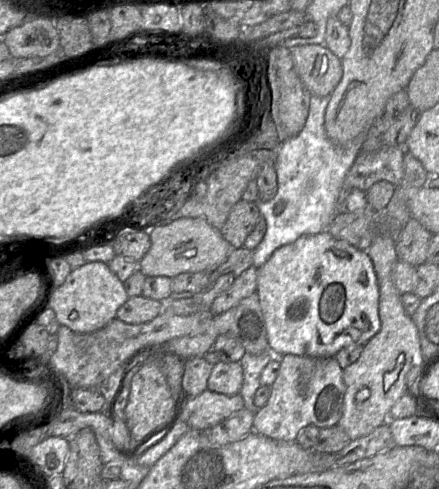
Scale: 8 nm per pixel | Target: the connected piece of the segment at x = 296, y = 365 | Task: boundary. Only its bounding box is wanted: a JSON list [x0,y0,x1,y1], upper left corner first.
[252,354,345,442]

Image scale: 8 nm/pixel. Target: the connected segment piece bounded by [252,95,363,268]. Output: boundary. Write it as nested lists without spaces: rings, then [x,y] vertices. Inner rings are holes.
[[[310,95],[308,115],[302,130],[295,136],[280,143],[275,152],[274,168],[277,175],[275,196],[265,202],[252,202],[256,204],[260,218],[266,223],[265,235],[253,251],[252,266],[255,268],[260,268],[278,248],[291,244],[302,236],[327,231],[336,214],[343,211],[343,208],[339,207],[340,191],[349,169],[361,152],[363,137],[357,137],[345,145],[336,145],[328,138],[324,128],[324,115],[328,101],[329,96]],[[277,204],[284,204],[285,209],[280,214],[275,215],[274,208]]]

